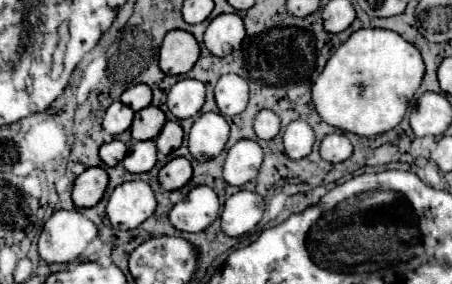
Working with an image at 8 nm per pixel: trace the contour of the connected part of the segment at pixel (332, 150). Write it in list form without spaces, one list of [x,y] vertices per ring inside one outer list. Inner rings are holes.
[[[335,132],[335,134],[327,134],[321,142],[321,148],[319,148],[323,160],[327,162],[343,162],[351,156],[353,152],[353,146],[349,142],[349,138],[343,134],[343,132]]]

